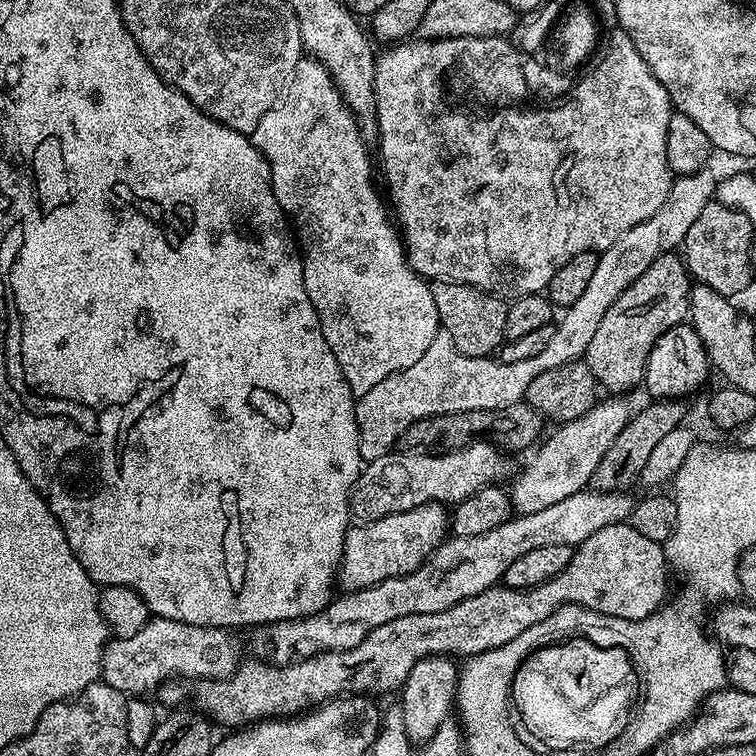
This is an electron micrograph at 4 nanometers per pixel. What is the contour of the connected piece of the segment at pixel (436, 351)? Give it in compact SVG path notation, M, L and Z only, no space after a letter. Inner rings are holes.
M712 170L676 176L672 188L668 192L666 202L646 218L646 222L638 222L626 234L618 238L604 252L598 255L598 266L586 285L586 290L578 302L563 309L564 316L555 325L556 333L550 342L544 345L534 358L520 362L504 362L492 356L471 356L462 354L458 346L454 346L452 335L441 330L430 342L426 354L414 362L414 366L406 366L406 370L390 374L390 378L382 378L374 390L366 390L364 396L356 400L356 421L358 422L358 450L361 461L367 462L382 458L399 445L400 436L414 422L422 418L430 418L447 412L465 412L466 410L486 410L495 413L496 408L507 410L511 404L521 403L528 395L530 382L538 378L546 370L554 370L554 366L562 366L571 360L579 360L590 346L594 333L606 315L606 310L614 306L614 302L633 282L654 262L656 256L667 252L676 252L683 245L686 234L690 234L690 226L702 214L705 206L713 203L716 195L718 176Z

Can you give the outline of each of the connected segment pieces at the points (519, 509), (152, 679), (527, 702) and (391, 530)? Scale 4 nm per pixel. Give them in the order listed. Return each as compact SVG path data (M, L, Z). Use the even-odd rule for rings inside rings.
M601 399L586 414L582 414L582 418L574 418L570 422L559 425L555 429L557 432L548 441L545 439L531 453L531 455L533 454L532 461L521 470L520 477L513 482L512 488L510 487L510 499L513 509L517 513L525 514L546 510L546 506L554 506L556 502L562 502L562 498L570 498L570 494L585 491L593 483L592 475L594 470L598 470L598 462L602 462L602 454L606 454L606 450L610 450L610 442L614 442L614 438L618 438L618 434L622 434L622 430L627 426L630 419L628 404L624 401L627 399L608 399L612 400Z
M149 618L146 626L134 634L134 638L112 638L104 648L103 683L114 686L114 690L123 692L132 698L140 698L144 692L155 693L160 685L170 680L196 676L200 680L224 680L232 676L242 663L240 640L235 631L228 628L210 628L207 624L187 624L181 620L161 620Z
M566 640L551 644L548 648L540 648L533 656L525 658L512 679L510 704L518 713L522 728L524 723L523 731L533 741L541 740L546 747L553 748L556 752L564 752L572 746L586 746L588 750L598 750L598 742L602 742L602 750L615 745L628 728L637 700L636 665L621 648L594 646L589 640Z
M440 502L423 504L422 506L418 506L414 510L402 510L398 514L390 514L386 518L378 518L377 520L357 523L355 526L349 527L347 534L344 536L344 553L342 554L342 558L340 559L340 570L338 573L339 587L343 589L344 592L357 592L358 590L362 590L363 588L374 586L378 582L386 582L386 578L398 578L399 576L410 574L414 570L418 570L418 566L420 564L423 564L424 561L432 555L433 550L437 548L439 544L444 543L446 537L449 535L449 532L450 512L449 509Z

